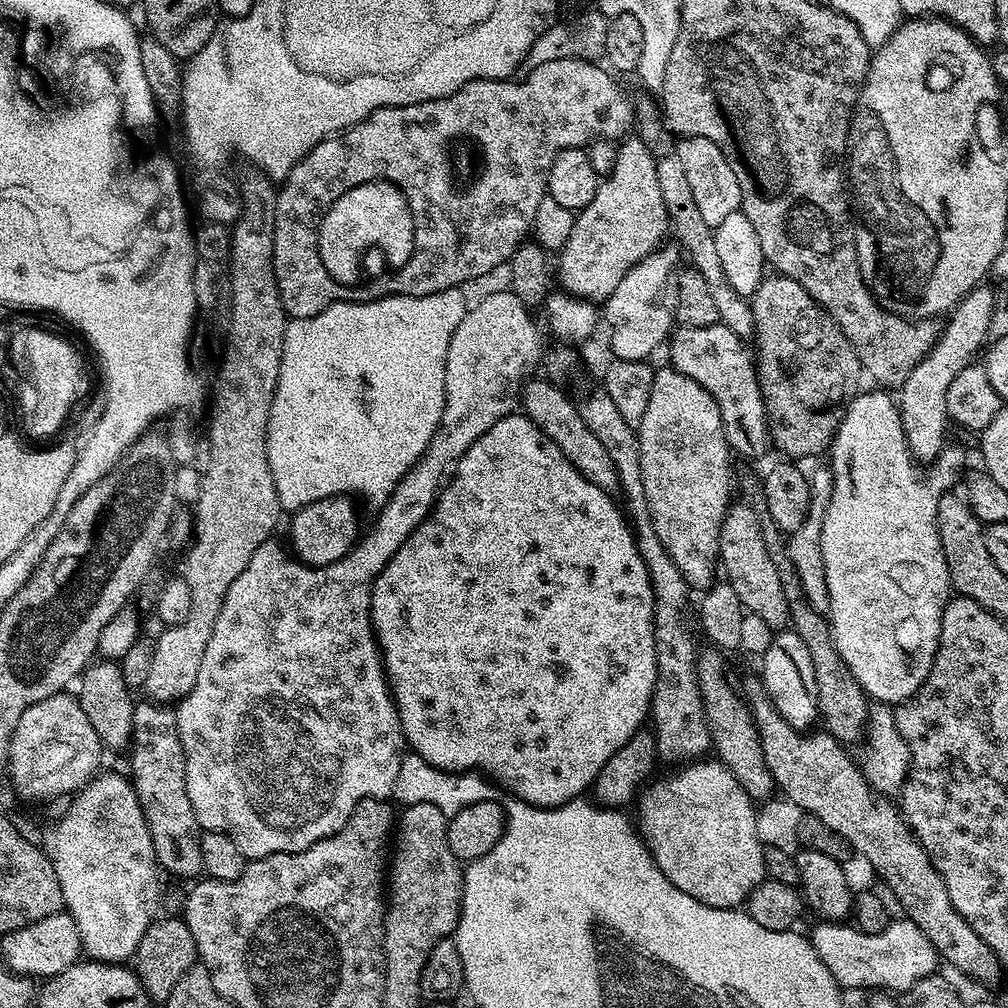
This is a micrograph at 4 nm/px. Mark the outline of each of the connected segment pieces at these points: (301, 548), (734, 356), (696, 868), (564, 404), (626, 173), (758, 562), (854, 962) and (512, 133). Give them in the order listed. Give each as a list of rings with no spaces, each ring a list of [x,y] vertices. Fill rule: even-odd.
[[[327,496],[299,505],[288,524],[287,543],[290,545],[291,555],[300,563],[309,564],[311,568],[337,564],[352,551],[352,546],[358,539],[356,530],[360,526],[360,520],[356,517],[355,503],[357,501],[348,496]]]
[[[717,322],[710,326],[680,328],[671,337],[671,344],[671,367],[686,374],[686,378],[694,378],[694,382],[714,398],[724,423],[729,449],[740,457],[760,456],[770,448],[768,409],[764,407],[758,368],[753,353],[744,349],[745,341],[741,336]]]
[[[704,758],[677,768],[680,768],[677,772],[672,772],[661,780],[653,779],[643,789],[639,797],[639,835],[647,851],[652,853],[653,865],[659,868],[660,875],[666,877],[677,892],[690,894],[692,900],[698,901],[705,908],[739,909],[739,904],[741,907],[748,895],[766,879],[765,846],[760,843],[756,825],[757,805],[746,794],[738,778],[734,778],[732,771],[721,764],[719,759]]]
[[[529,379],[522,389],[523,415],[529,416],[552,439],[554,446],[558,446],[558,450],[562,450],[562,454],[570,458],[572,465],[586,479],[594,482],[594,486],[609,494],[619,493],[620,479],[618,470],[614,470],[614,461],[611,460],[610,454],[606,454],[606,446],[602,446],[602,442],[594,438],[590,426],[582,422],[577,401],[575,399],[572,401],[558,385],[551,384],[548,380],[536,379]]]
[[[628,138],[623,141],[617,147],[616,150],[616,169],[612,171],[608,176],[601,179],[598,190],[596,191],[596,197],[594,202],[590,202],[590,206],[586,206],[576,216],[574,222],[574,230],[570,232],[570,238],[564,243],[563,248],[559,249],[558,256],[560,256],[560,280],[558,276],[558,284],[563,291],[567,292],[569,296],[578,296],[581,300],[590,300],[593,302],[604,302],[608,296],[614,293],[618,284],[622,278],[626,277],[626,274],[635,264],[638,264],[640,260],[645,259],[648,255],[661,247],[663,238],[670,232],[670,221],[668,218],[668,211],[666,210],[666,202],[662,198],[662,186],[658,186],[658,170],[656,169],[656,156],[651,148],[647,144],[643,144],[638,138]]]
[[[733,503],[722,522],[720,535],[719,567],[726,575],[726,582],[738,594],[749,613],[758,615],[774,630],[789,627],[790,617],[786,594],[782,590],[782,578],[778,578],[778,570],[774,570],[774,562],[766,550],[766,542],[762,536],[762,516],[748,504]]]
[[[892,918],[881,933],[864,933],[857,926],[848,922],[820,922],[810,933],[812,951],[821,964],[826,966],[830,974],[834,974],[837,985],[844,988],[868,988],[867,990],[887,990],[892,994],[902,994],[913,988],[922,978],[933,975],[937,971],[938,953],[922,934],[922,930],[907,918]]]
[[[574,57],[558,58],[557,61],[545,62],[538,66],[532,73],[525,75],[523,78],[513,78],[511,80],[475,80],[462,90],[450,94],[446,98],[434,98],[421,104],[407,104],[401,108],[379,108],[374,110],[365,120],[353,124],[350,128],[345,128],[343,132],[336,133],[335,136],[329,136],[327,140],[314,146],[310,154],[306,154],[290,170],[290,174],[285,176],[279,185],[276,193],[276,209],[274,210],[274,254],[272,255],[272,265],[274,266],[274,278],[278,282],[278,298],[282,298],[285,316],[293,320],[310,318],[317,316],[321,310],[327,308],[330,302],[348,302],[353,299],[353,289],[347,284],[339,284],[331,279],[326,272],[326,267],[322,266],[322,259],[319,258],[317,228],[320,225],[320,219],[324,212],[331,206],[340,195],[346,194],[352,187],[358,187],[359,184],[369,183],[372,180],[385,180],[400,188],[401,194],[405,196],[409,204],[418,204],[424,206],[424,232],[420,230],[420,236],[424,238],[424,252],[436,254],[436,260],[440,262],[440,270],[434,270],[434,276],[430,280],[430,294],[445,292],[451,288],[460,288],[464,286],[467,280],[480,280],[483,276],[491,274],[495,268],[500,268],[511,261],[512,256],[516,253],[517,248],[525,243],[524,236],[533,231],[532,223],[534,214],[538,214],[538,202],[548,191],[548,175],[550,166],[554,158],[560,153],[561,148],[584,148],[592,143],[593,140],[614,140],[619,141],[621,138],[629,135],[628,131],[634,128],[634,104],[630,99],[624,97],[624,92],[615,84],[613,73],[600,69],[599,63],[591,60],[581,60]],[[451,140],[473,140],[480,147],[480,177],[469,186],[465,192],[459,192],[456,189],[456,180],[452,177],[452,164],[448,161],[448,143]]]

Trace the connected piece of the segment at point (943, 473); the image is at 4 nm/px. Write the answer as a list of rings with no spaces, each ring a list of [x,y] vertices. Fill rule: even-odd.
[[[875,390],[876,392],[864,392],[851,397],[850,403],[845,407],[844,417],[840,419],[840,425],[836,436],[830,445],[830,467],[832,470],[832,493],[830,494],[830,506],[826,510],[826,518],[822,522],[822,562],[824,563],[824,577],[826,578],[826,590],[828,591],[828,623],[832,625],[832,641],[842,654],[842,660],[846,666],[850,666],[850,674],[858,678],[864,695],[884,706],[899,706],[905,700],[909,700],[921,686],[932,669],[932,663],[936,657],[936,651],[940,649],[940,627],[942,626],[942,614],[944,607],[950,599],[950,581],[948,567],[942,550],[942,542],[938,534],[938,502],[942,497],[949,495],[956,483],[961,483],[966,469],[969,467],[968,456],[960,448],[945,446],[936,455],[935,460],[927,466],[921,466],[912,456],[908,448],[906,434],[902,428],[902,418],[897,401],[892,400],[887,391]]]

